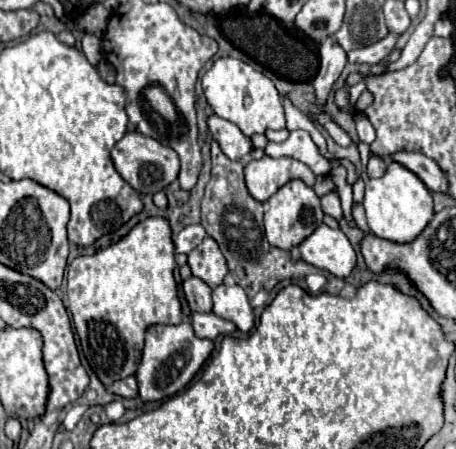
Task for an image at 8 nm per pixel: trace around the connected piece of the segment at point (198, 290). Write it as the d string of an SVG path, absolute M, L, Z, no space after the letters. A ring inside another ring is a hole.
M188 277L182 283L182 289L184 289L184 297L186 297L192 313L212 311L212 297L210 297L212 289L204 281L200 281L198 277Z

